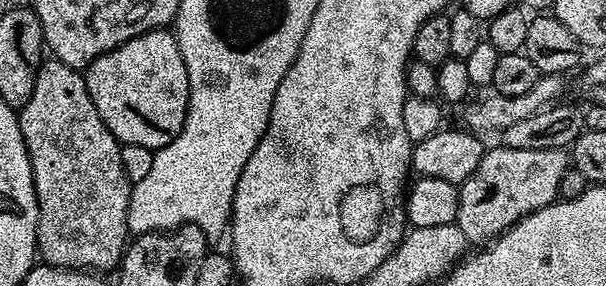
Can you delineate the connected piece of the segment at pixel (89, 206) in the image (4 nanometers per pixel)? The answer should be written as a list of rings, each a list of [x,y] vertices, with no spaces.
[[[45,59],[36,73],[34,90],[18,115],[38,202],[36,246],[39,259],[54,268],[115,269],[130,240],[128,203],[132,189],[128,175],[122,170],[122,145],[110,134],[106,122],[102,122],[90,98],[90,90],[86,90],[83,75],[61,60]]]

